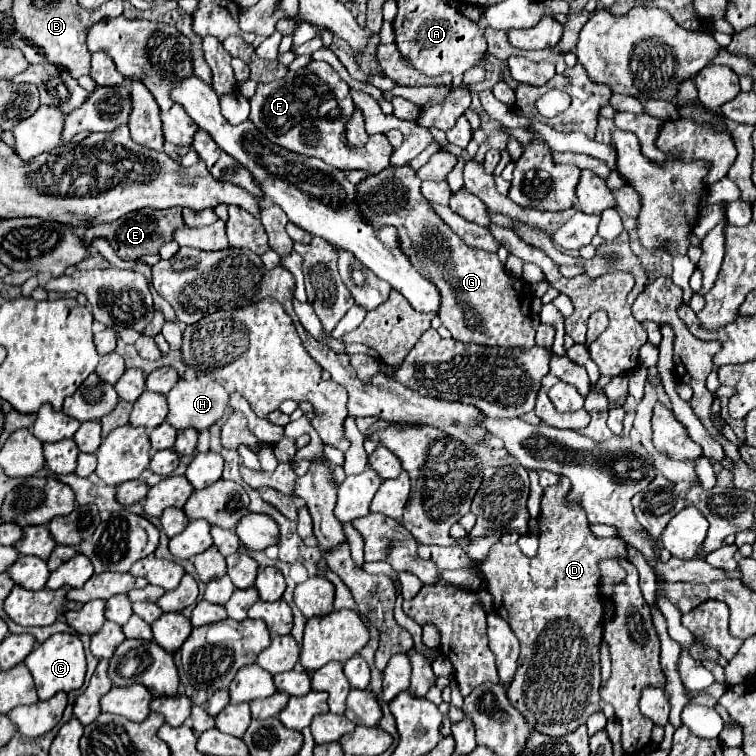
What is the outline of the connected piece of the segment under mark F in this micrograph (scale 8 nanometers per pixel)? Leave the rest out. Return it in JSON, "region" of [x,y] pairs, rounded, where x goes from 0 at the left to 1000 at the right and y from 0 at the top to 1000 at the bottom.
{"region":[[[411,82],[393,95],[380,95],[377,103],[361,106],[361,108],[343,108],[340,119],[332,130],[332,151],[329,159],[351,177],[358,188],[366,188],[369,193],[380,193],[380,198],[396,201],[396,204],[409,204],[419,206],[427,214],[451,222],[451,225],[485,225],[491,230],[501,230],[512,217],[515,217],[515,185],[509,177],[493,177],[488,188],[478,198],[467,198],[456,188],[456,161],[467,151],[467,132],[462,114],[446,101],[446,95],[433,85],[433,82]]]}

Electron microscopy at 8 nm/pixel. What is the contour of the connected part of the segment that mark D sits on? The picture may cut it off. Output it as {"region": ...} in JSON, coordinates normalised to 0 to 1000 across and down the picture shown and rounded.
{"region":[[[739,630],[739,640],[718,648],[716,661],[716,709],[713,728],[705,738],[694,735],[684,720],[668,722],[657,717],[642,741],[634,746],[626,743],[607,722],[554,722],[554,735],[573,741],[583,754],[607,754],[607,751],[628,751],[636,762],[642,778],[652,788],[655,810],[673,823],[676,833],[689,849],[687,884],[679,899],[668,907],[668,915],[679,934],[694,947],[694,952],[716,971],[724,974],[745,974],[758,968],[763,960],[774,958],[779,944],[795,937],[792,921],[792,852],[798,841],[798,804],[792,786],[792,754],[790,743],[795,738],[829,738],[827,717],[821,712],[790,712],[769,675],[766,664],[753,661],[753,632]]]}

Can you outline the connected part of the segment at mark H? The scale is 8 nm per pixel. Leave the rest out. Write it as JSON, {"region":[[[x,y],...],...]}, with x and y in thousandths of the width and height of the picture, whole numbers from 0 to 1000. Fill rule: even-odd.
{"region":[[[239,500],[229,516],[224,516],[221,521],[221,532],[224,532],[224,548],[221,548],[221,558],[229,566],[258,566],[261,571],[274,569],[276,563],[282,563],[287,556],[292,556],[303,540],[303,519],[298,516],[298,511],[290,503],[282,500],[255,500],[255,503],[245,503]]]}

